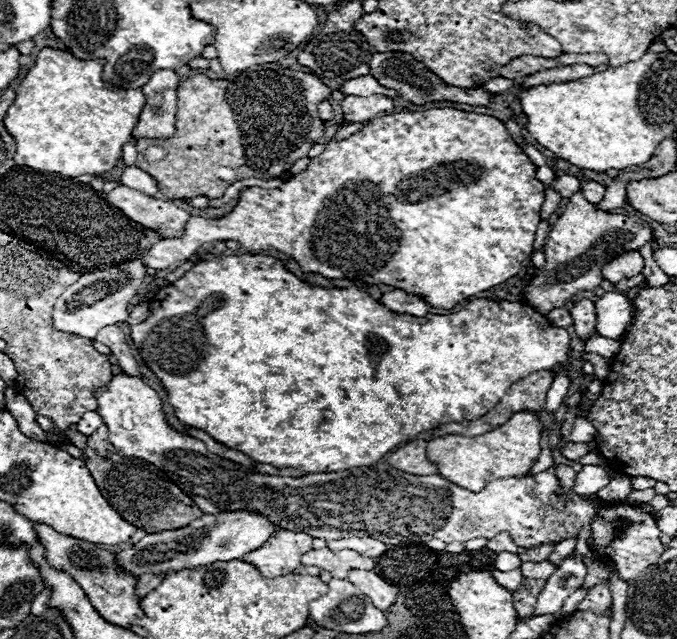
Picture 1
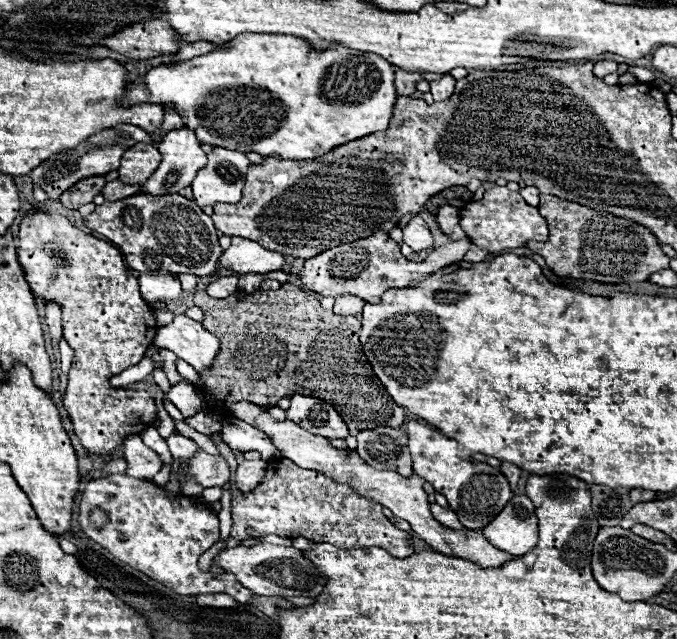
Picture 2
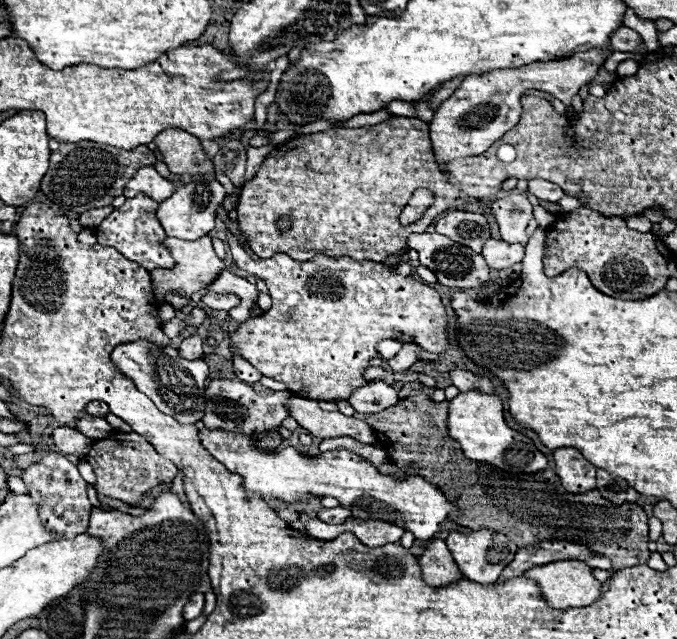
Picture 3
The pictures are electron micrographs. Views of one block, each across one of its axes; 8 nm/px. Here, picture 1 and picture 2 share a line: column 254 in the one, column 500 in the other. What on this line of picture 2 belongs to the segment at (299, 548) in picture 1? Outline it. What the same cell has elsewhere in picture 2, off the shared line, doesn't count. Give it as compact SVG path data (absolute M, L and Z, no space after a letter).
M238 402L238 418L248 422L250 426L256 426L262 432L266 432L270 436L270 440L274 442L274 446L282 452L284 458L290 458L292 462L296 462L298 466L302 466L306 470L318 470L318 472L326 474L328 478L332 478L334 482L342 482L342 484L354 488L356 494L370 498L370 500L382 504L384 508L392 510L392 514L396 518L406 520L412 526L412 530L420 538L424 538L426 544L430 544L436 552L470 560L482 568L498 568L498 566L504 566L506 562L516 558L512 554L498 550L496 546L490 546L490 542L486 542L486 538L482 538L480 530L478 532L474 532L474 530L450 530L448 526L442 526L440 522L436 522L430 514L430 504L426 500L426 492L422 490L424 480L418 478L416 474L412 478L404 478L392 470L374 470L374 468L366 466L366 462L362 462L362 458L354 450L338 450L326 438L314 436L290 420L276 422L274 418L268 416L266 408L254 406L250 402Z

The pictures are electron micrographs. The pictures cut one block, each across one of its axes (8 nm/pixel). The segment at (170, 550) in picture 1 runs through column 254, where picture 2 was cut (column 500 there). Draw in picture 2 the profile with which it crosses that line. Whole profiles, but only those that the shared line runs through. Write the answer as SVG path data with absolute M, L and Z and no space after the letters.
M514 496L498 518L482 530L482 534L490 544L508 554L522 556L530 552L538 542L534 504L528 496Z

